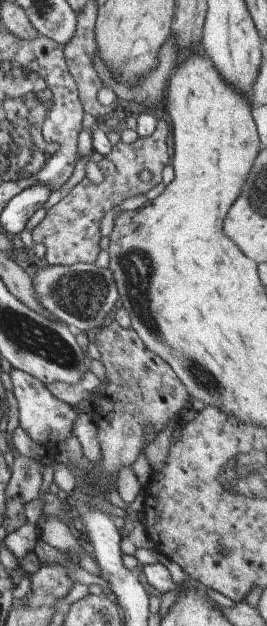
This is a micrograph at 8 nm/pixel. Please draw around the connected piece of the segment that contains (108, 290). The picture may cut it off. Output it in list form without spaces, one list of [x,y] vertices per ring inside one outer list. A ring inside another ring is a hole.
[[[74,263],[70,266],[46,265],[31,269],[34,299],[67,327],[76,327],[86,332],[101,327],[104,317],[119,299],[111,272],[94,264]]]

